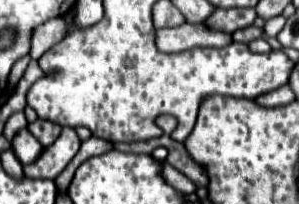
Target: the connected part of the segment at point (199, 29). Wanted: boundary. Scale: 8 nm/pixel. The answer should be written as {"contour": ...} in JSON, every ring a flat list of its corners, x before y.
{"contour":[[184,23,180,27,156,31,156,47,162,53,182,53,194,47,226,47,230,41,230,33,212,29,206,23]]}

